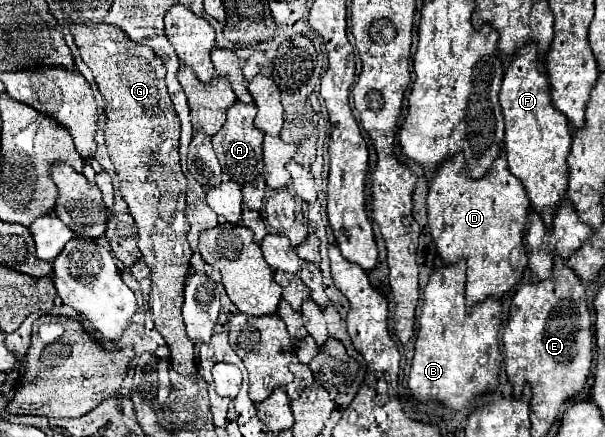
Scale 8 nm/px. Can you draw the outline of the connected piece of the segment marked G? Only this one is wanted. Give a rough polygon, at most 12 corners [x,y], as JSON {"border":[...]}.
{"border":[[73,25],[105,139],[151,269],[171,365],[191,247],[165,65],[119,27]]}

